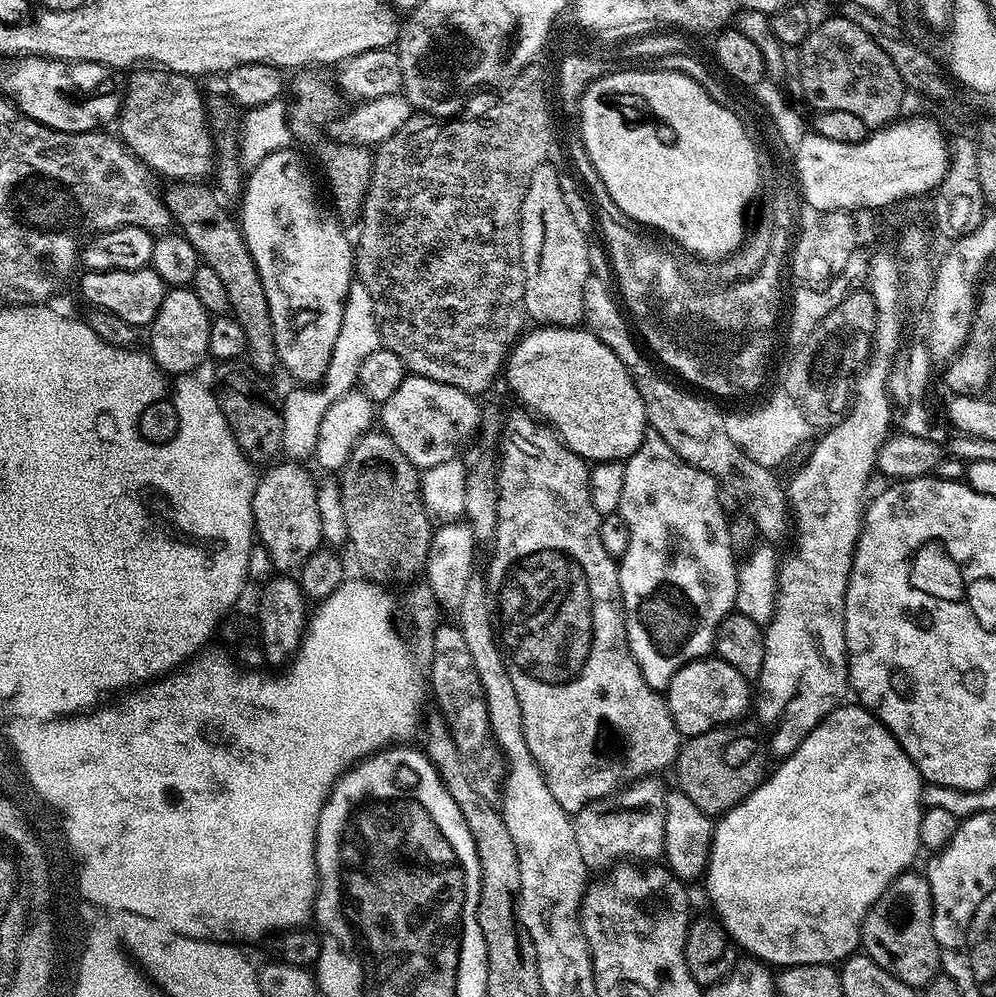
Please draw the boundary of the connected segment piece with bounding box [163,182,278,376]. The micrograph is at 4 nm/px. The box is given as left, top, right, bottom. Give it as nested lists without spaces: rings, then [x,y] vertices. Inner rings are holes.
[[[176,182],[172,189],[163,193],[173,221],[180,224],[179,231],[194,246],[201,261],[222,278],[226,295],[230,298],[230,315],[242,326],[242,334],[246,334],[246,350],[244,356],[248,364],[256,372],[268,376],[277,371],[276,347],[274,346],[274,326],[270,322],[270,306],[266,298],[266,290],[262,286],[262,278],[256,269],[254,258],[244,241],[239,223],[228,217],[220,200],[205,187],[202,182]]]

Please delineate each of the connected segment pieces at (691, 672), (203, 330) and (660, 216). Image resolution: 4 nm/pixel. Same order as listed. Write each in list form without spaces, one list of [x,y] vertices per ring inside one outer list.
[[[701,658],[699,660],[691,660],[688,664],[683,664],[678,671],[672,676],[672,680],[668,683],[666,689],[666,699],[668,709],[674,718],[674,726],[679,730],[681,737],[697,736],[698,734],[706,734],[711,728],[731,725],[747,708],[750,708],[750,700],[748,704],[748,688],[749,681],[745,680],[742,674],[738,674],[738,670],[734,670],[734,666],[730,666],[725,660],[719,658]]]
[[[169,287],[162,298],[162,306],[158,306],[158,314],[152,319],[152,337],[148,340],[149,346],[147,345],[161,373],[195,373],[196,367],[208,356],[211,325],[210,314],[204,309],[202,302],[198,302],[198,294],[194,294],[191,287]]]
[[[632,66],[629,68],[632,68],[629,72],[617,71],[615,74],[600,76],[593,80],[585,89],[583,95],[580,97],[579,103],[579,143],[583,145],[585,154],[589,156],[594,170],[599,174],[603,191],[608,192],[610,198],[614,198],[618,210],[622,210],[629,221],[639,222],[645,229],[655,230],[657,233],[671,238],[675,243],[680,245],[683,251],[689,254],[702,254],[705,261],[717,261],[721,257],[721,254],[734,252],[737,246],[740,246],[745,241],[744,204],[750,203],[752,195],[756,196],[758,189],[761,187],[761,157],[759,155],[752,156],[754,144],[753,141],[745,137],[742,124],[726,109],[720,107],[716,99],[713,99],[713,93],[706,90],[704,84],[691,83],[687,76],[681,76],[671,72],[660,72],[651,66]]]

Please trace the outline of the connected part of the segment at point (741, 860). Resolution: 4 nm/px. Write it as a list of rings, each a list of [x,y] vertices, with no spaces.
[[[851,702],[841,703],[840,707],[835,708],[826,719],[814,726],[814,730],[810,730],[810,734],[806,734],[806,738],[794,749],[788,756],[783,757],[779,761],[780,765],[775,765],[774,771],[765,779],[764,783],[751,792],[741,804],[734,806],[729,812],[725,812],[723,816],[715,821],[714,831],[712,834],[712,857],[708,860],[708,871],[703,877],[702,884],[708,887],[708,896],[712,899],[712,908],[715,919],[719,920],[724,925],[729,936],[732,937],[732,943],[736,945],[741,953],[749,952],[753,961],[759,962],[765,966],[779,966],[780,968],[789,968],[790,966],[798,966],[799,964],[830,964],[833,966],[839,965],[841,962],[848,959],[861,947],[860,928],[864,924],[864,915],[869,912],[874,906],[874,902],[878,902],[880,895],[887,890],[890,882],[894,882],[894,878],[898,878],[901,874],[909,871],[913,867],[912,859],[916,856],[916,851],[921,851],[922,845],[920,842],[920,814],[922,811],[922,797],[926,787],[925,781],[922,779],[920,771],[914,766],[914,762],[906,754],[906,750],[902,750],[902,746],[890,734],[890,730],[883,722],[876,717],[873,712],[861,706],[859,703]]]

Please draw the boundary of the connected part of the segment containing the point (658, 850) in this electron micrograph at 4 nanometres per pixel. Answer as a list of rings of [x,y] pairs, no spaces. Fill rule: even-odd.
[[[620,791],[587,804],[575,813],[572,825],[574,838],[578,838],[578,851],[589,873],[607,873],[621,862],[656,862],[663,857],[666,826],[660,826],[660,816],[626,812],[626,798]]]

